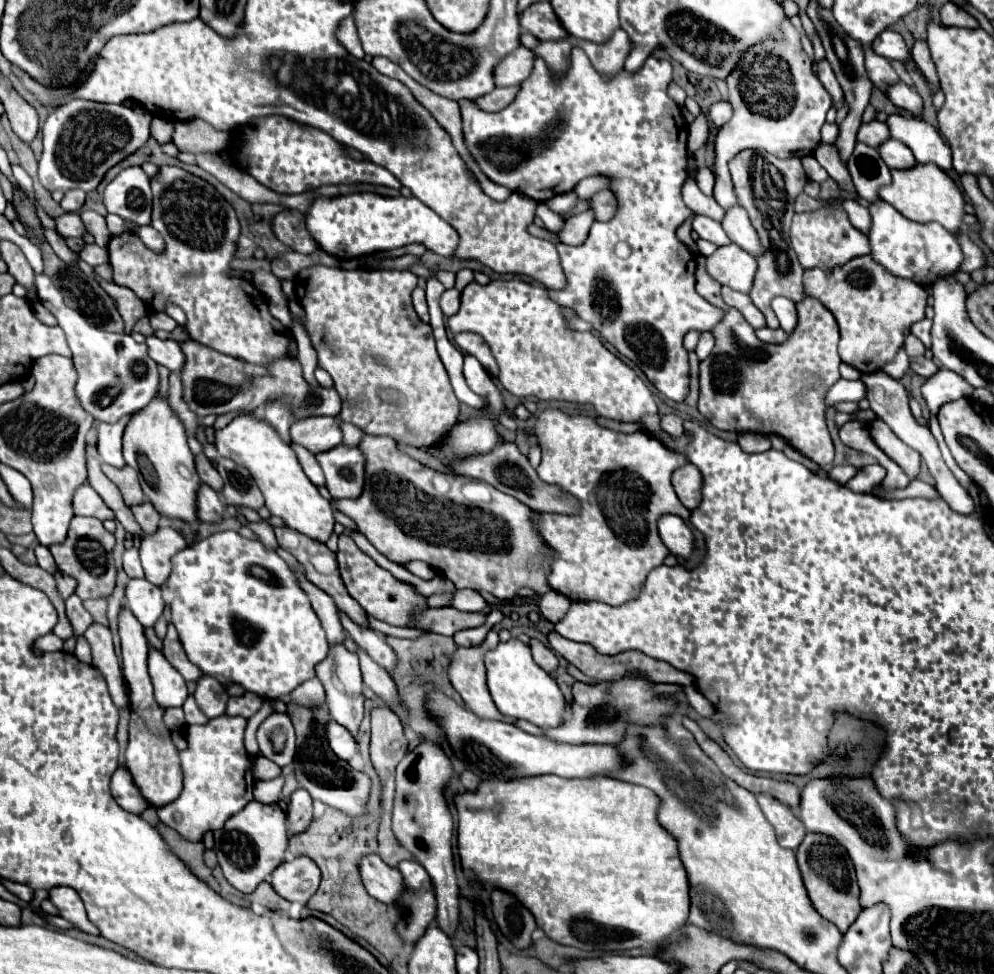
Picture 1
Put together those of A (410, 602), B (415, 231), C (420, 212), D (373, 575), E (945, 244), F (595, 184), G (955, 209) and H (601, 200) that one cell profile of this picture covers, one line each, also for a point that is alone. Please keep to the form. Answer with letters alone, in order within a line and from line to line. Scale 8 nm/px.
A D
B C
E
F
G
H

